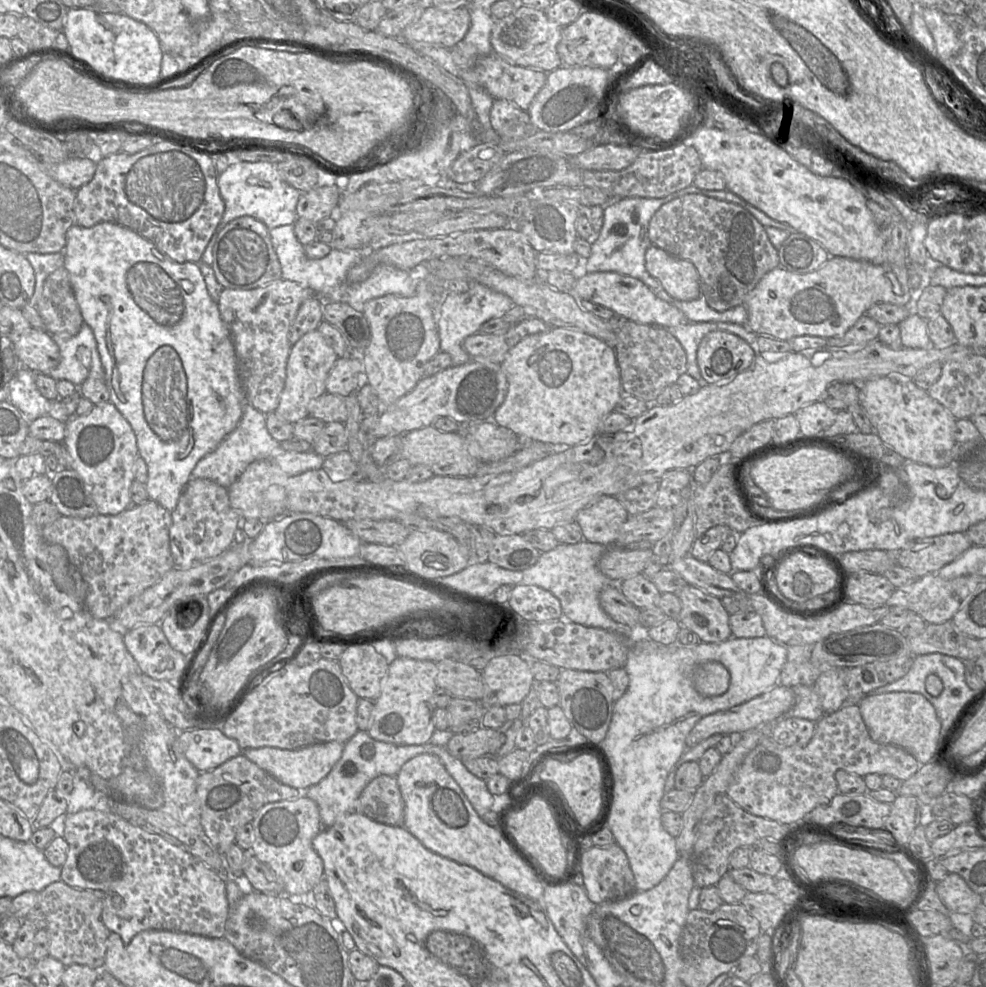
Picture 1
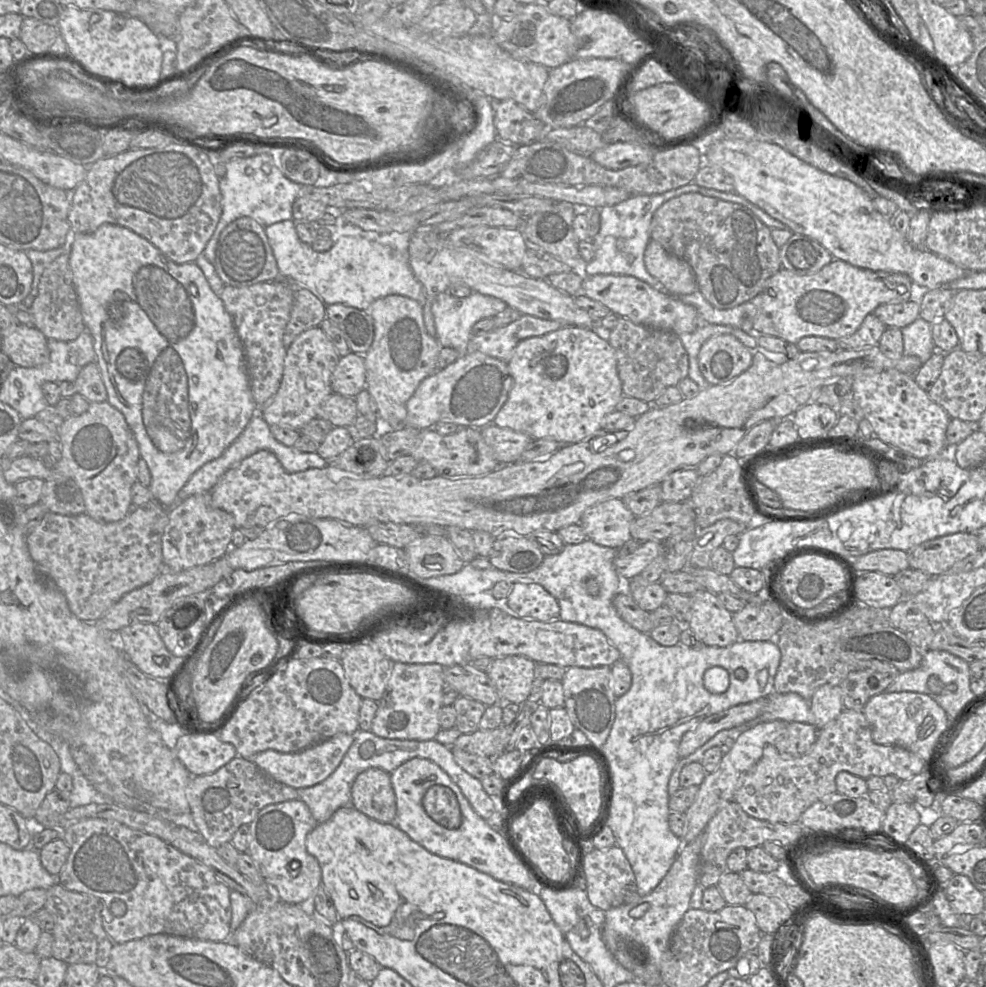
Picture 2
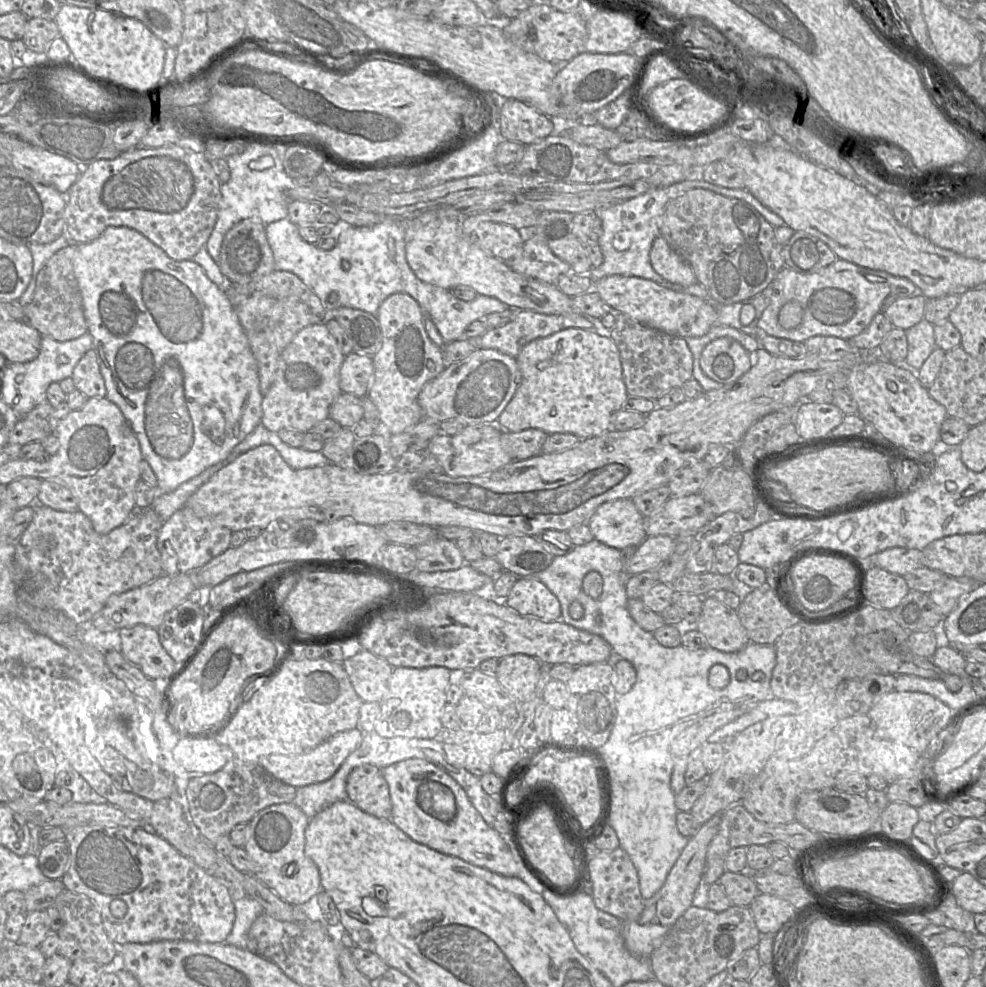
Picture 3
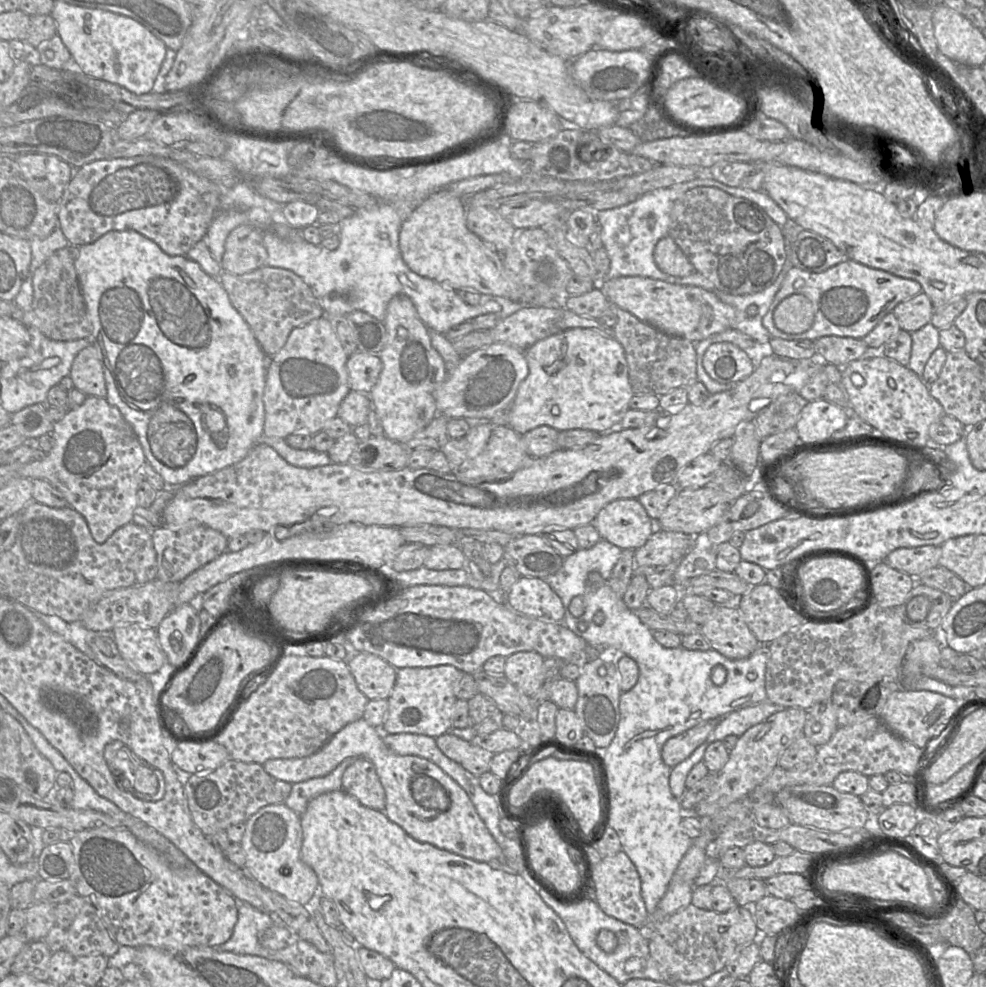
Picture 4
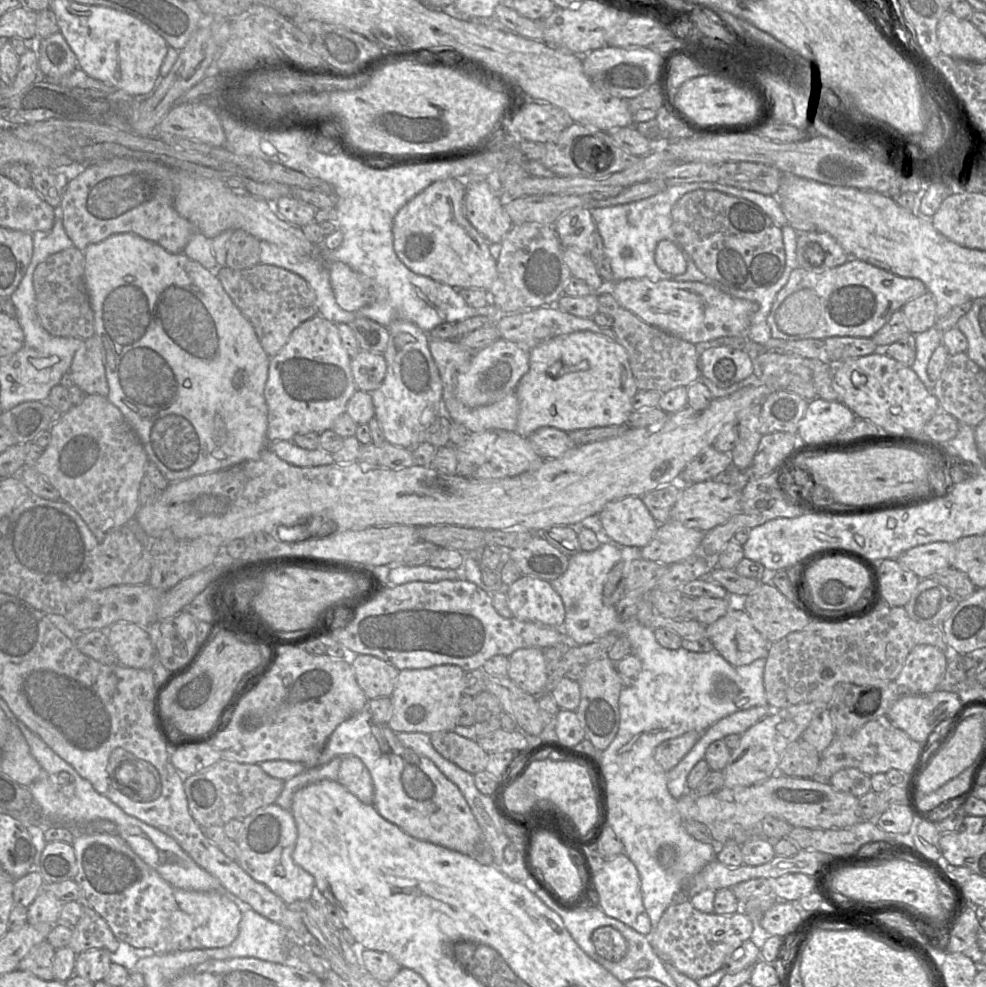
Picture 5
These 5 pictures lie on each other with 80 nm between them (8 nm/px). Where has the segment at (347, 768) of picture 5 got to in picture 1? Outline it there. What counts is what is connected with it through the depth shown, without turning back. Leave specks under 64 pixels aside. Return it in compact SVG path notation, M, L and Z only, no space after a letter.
M380 775L361 792L357 811L371 820L390 826L403 826L404 801L394 776Z

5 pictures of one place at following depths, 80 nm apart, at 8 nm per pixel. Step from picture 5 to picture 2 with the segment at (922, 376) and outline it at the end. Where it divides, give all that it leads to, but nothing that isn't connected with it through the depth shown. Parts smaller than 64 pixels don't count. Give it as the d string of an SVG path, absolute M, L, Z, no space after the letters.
M921 317L901 329L904 355L916 356L925 363L937 351L933 343L931 325Z

